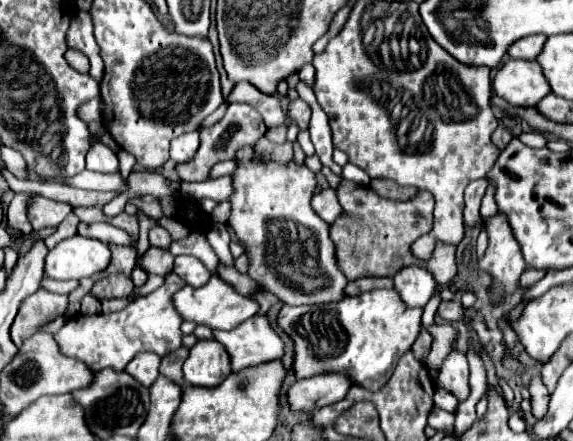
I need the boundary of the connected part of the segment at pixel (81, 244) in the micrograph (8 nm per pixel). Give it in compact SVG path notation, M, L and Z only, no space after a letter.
M75 234L49 250L45 260L45 274L55 280L81 280L101 272L109 264L109 258L111 252L107 244Z

